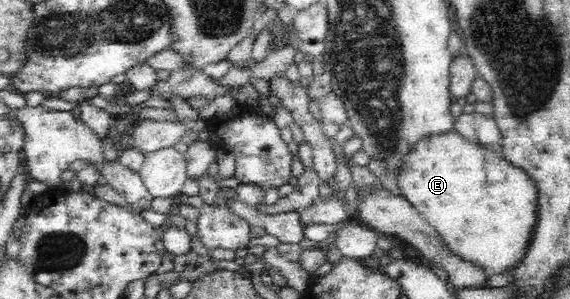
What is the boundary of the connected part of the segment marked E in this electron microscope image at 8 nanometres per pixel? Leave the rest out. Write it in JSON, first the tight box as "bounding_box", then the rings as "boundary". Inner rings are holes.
{"bounding_box":[397,131,539,276],"boundary":[[[454,131],[444,136],[430,137],[415,147],[410,155],[407,156],[407,166],[397,181],[401,193],[404,195],[403,197],[427,220],[427,224],[435,229],[436,235],[440,237],[440,240],[447,247],[447,251],[452,255],[457,256],[463,262],[471,263],[473,266],[480,268],[485,274],[491,274],[491,276],[503,276],[505,272],[515,270],[523,262],[523,258],[527,255],[532,244],[536,232],[535,228],[537,228],[539,222],[539,186],[525,170],[504,160],[501,158],[501,155],[495,154],[477,144],[467,142],[467,140]]]}

